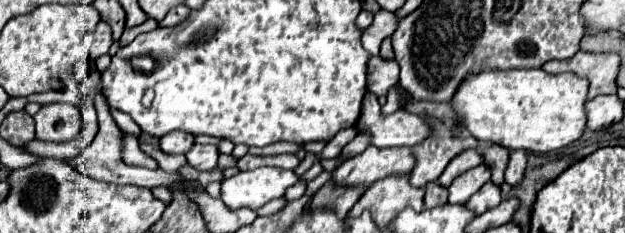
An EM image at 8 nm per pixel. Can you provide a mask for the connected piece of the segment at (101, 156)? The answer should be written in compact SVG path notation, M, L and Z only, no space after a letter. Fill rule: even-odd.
M90 70L88 76L84 78L84 82L80 84L80 92L82 94L90 94L94 98L94 106L98 112L98 124L100 130L94 138L94 142L78 156L72 160L72 164L84 174L84 176L94 176L96 180L102 182L114 182L114 184L136 184L136 186L146 186L146 188L154 188L154 186L178 186L182 182L182 178L174 176L174 174L166 174L166 172L156 172L156 170L148 170L148 168L134 168L134 166L126 166L122 160L122 144L124 144L124 132L118 128L118 124L114 122L112 114L110 114L110 106L106 96L102 94L100 88L100 74L96 70Z

